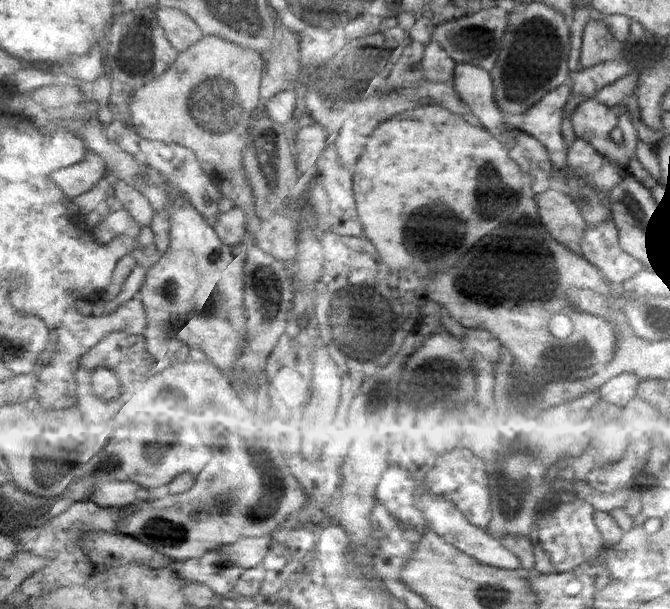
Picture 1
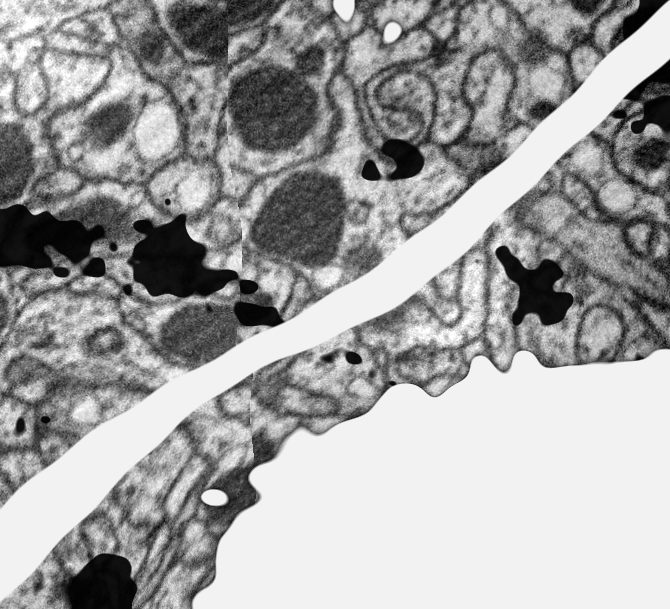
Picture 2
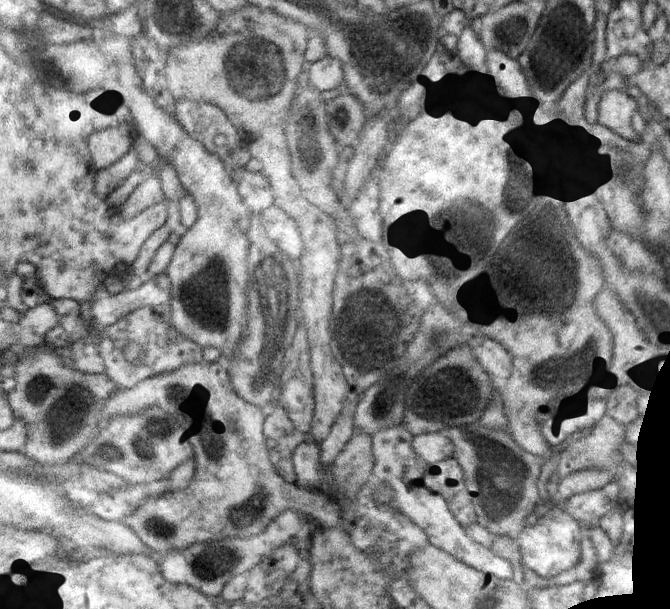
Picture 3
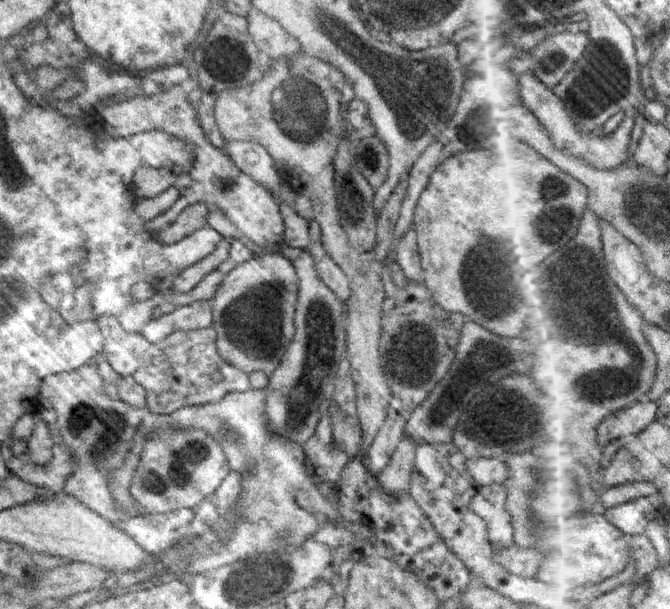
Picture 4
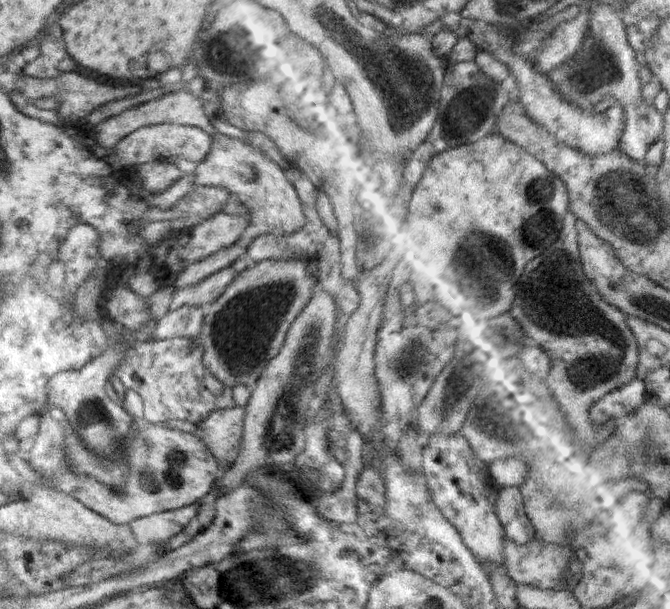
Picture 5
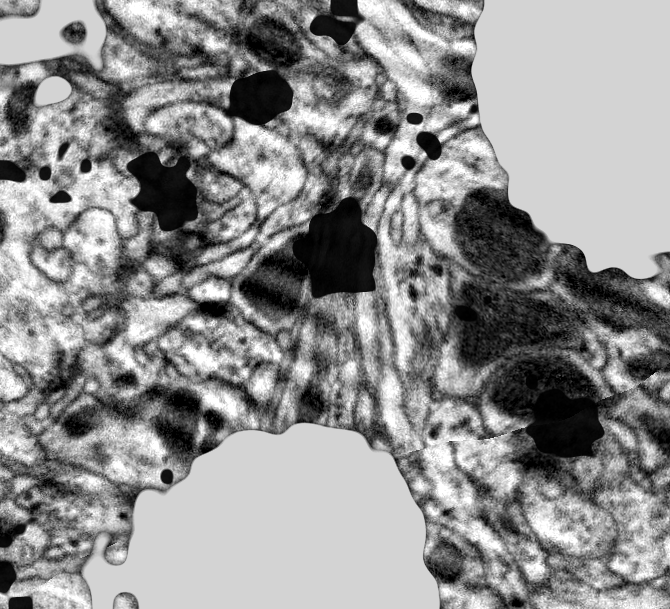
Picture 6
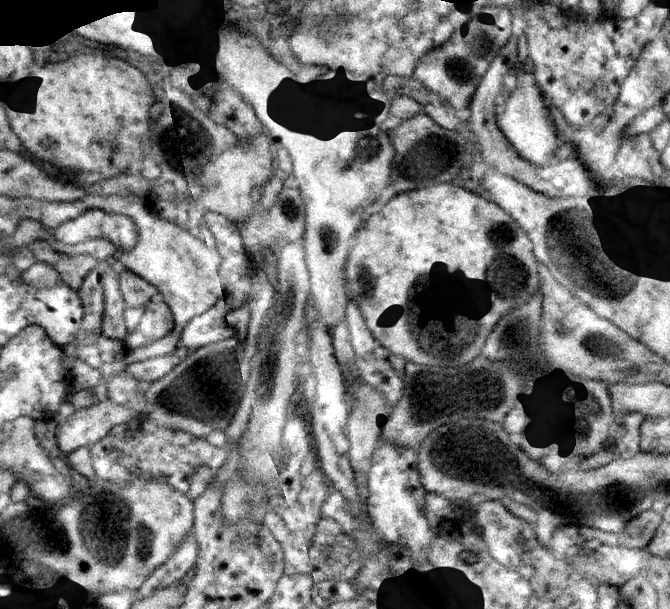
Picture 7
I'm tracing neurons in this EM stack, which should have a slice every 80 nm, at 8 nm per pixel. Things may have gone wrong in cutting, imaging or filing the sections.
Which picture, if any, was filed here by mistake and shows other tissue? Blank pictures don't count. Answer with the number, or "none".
2

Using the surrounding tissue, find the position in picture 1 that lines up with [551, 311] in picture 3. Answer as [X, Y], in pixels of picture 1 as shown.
[540, 307]

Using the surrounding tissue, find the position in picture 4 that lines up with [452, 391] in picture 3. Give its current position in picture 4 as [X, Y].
[504, 412]

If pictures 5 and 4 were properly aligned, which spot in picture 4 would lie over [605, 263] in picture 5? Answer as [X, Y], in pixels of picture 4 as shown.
[629, 269]

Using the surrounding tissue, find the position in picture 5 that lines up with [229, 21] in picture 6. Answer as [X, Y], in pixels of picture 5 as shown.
[193, 42]

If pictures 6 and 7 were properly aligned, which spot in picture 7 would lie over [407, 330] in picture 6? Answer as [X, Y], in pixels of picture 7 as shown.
[358, 405]

